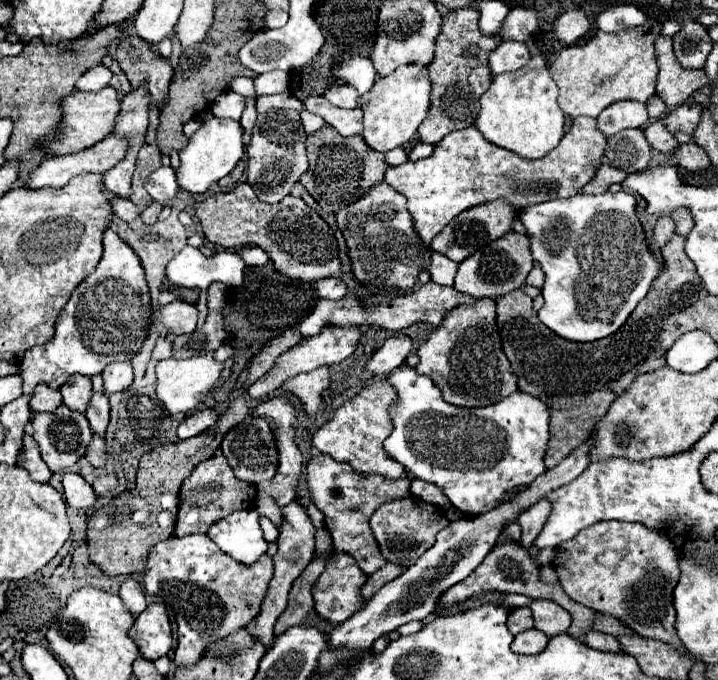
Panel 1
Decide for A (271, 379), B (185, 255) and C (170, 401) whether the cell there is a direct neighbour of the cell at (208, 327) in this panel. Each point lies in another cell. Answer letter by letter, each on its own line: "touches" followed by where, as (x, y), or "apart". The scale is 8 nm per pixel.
A: apart
B: touches (218, 281)
C: touches (192, 356)

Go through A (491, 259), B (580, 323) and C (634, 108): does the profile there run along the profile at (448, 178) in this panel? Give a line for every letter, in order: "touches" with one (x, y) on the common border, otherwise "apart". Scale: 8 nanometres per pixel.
A: apart
B: touches (550, 200)
C: touches (600, 129)

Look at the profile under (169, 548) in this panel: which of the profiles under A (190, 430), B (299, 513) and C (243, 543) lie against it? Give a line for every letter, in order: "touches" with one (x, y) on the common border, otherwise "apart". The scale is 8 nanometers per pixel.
A: apart
B: touches (266, 591)
C: touches (230, 555)

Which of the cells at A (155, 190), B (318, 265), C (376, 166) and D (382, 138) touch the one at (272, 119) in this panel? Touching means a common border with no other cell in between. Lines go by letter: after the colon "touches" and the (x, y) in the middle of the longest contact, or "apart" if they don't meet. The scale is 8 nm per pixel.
A: apart
B: touches (263, 200)
C: touches (304, 171)
D: apart

